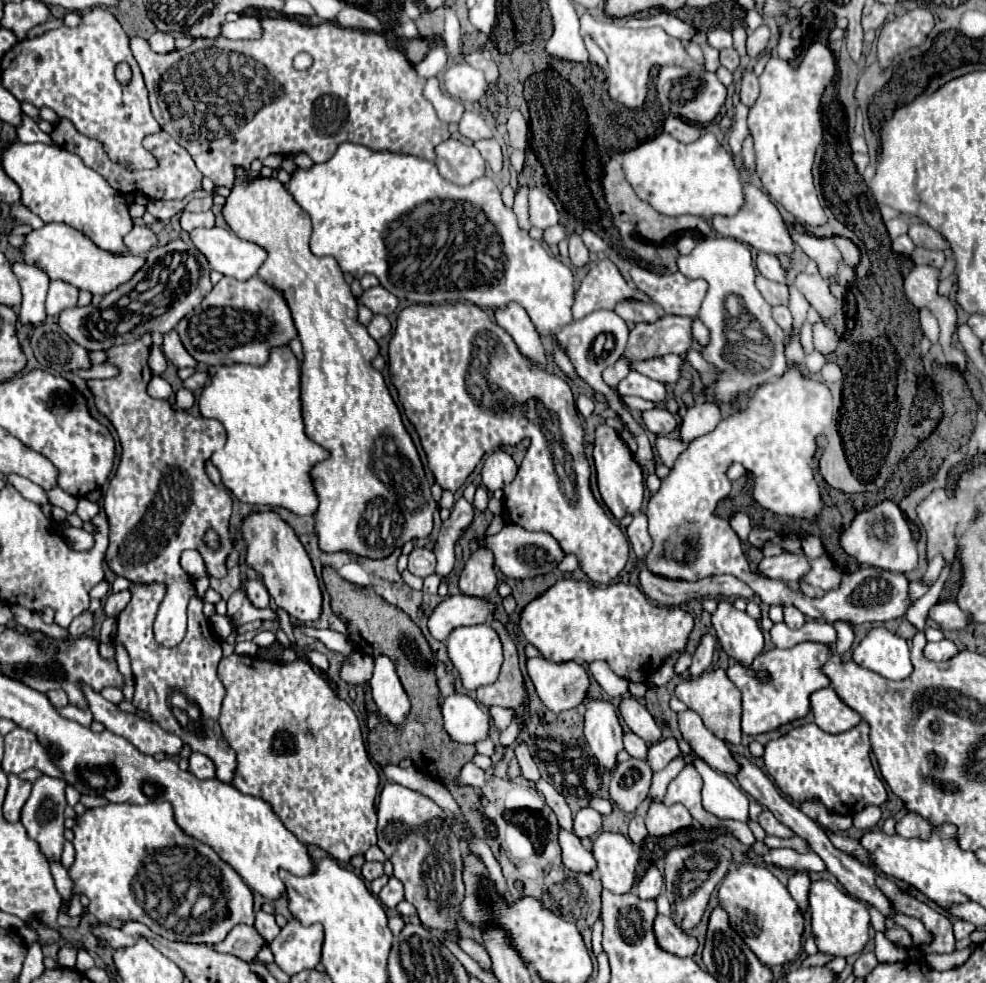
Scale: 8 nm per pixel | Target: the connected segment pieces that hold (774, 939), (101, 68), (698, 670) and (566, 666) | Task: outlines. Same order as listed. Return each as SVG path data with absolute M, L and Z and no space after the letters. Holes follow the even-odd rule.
M747 863L725 875L719 887L719 903L727 909L733 929L743 937L759 961L767 967L793 961L801 951L803 915L787 887L763 865Z
M93 7L87 11L81 25L75 29L61 25L59 29L43 33L41 37L23 39L13 45L13 49L1 59L1 79L5 89L9 89L19 101L29 101L35 107L51 107L59 117L67 117L79 133L101 141L113 161L125 161L129 169L153 169L157 165L155 157L141 145L141 141L145 135L161 131L161 127L151 115L143 75L129 49L129 37L107 7ZM119 61L129 63L133 69L133 79L125 87L119 85L113 75L113 69Z
M705 633L705 635L701 637L695 653L693 653L693 663L691 663L691 667L689 667L689 671L691 671L693 677L701 675L701 673L711 665L713 649L715 649L715 639L713 639L709 633Z
M529 657L527 673L539 699L553 713L577 707L589 693L589 673L577 661L553 663L545 657Z

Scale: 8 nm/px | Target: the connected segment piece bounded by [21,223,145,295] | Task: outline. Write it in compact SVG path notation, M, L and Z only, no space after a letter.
M47 223L41 229L31 231L25 237L25 247L21 249L25 263L33 263L39 269L43 269L49 279L61 279L77 289L89 291L93 295L107 295L109 291L115 291L121 283L127 283L143 265L145 257L133 255L133 253L111 253L101 247L97 247L89 237L85 237L81 231L65 225L65 223Z

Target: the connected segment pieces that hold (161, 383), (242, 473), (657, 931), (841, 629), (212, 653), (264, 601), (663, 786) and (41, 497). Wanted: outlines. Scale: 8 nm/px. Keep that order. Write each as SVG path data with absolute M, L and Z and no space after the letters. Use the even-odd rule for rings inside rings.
M155 375L147 385L147 393L155 399L167 399L171 395L171 385L163 377Z
M285 345L285 347L273 347L269 351L269 359L265 365L261 367L255 367L255 365L215 365L215 367L207 367L209 371L209 385L205 385L205 389L201 391L201 397L199 397L199 411L203 417L211 417L211 419L217 419L223 423L225 431L227 431L227 443L221 451L215 451L211 455L211 461L213 465L219 469L221 473L221 479L223 479L223 485L243 503L259 503L259 505L271 505L271 507L285 507L289 509L291 513L295 515L313 515L319 507L319 499L317 499L317 493L313 491L313 481L311 481L311 469L319 463L319 461L325 461L329 459L329 451L323 449L321 445L313 443L307 435L305 435L305 425L303 425L303 417L301 417L301 399L299 399L299 369L297 369L297 359L295 355L291 353L291 349Z
M657 915L655 923L653 923L653 935L657 939L657 945L663 951L669 951L679 957L691 957L697 949L697 939L691 935L685 935L673 923L673 919L669 919L665 915Z
M837 621L835 625L835 631L837 631L837 641L835 641L835 647L837 647L837 653L847 653L853 645L853 629L849 623L843 623L843 621Z
M131 583L129 593L131 593L131 601L117 617L117 633L113 637L113 643L123 645L131 659L133 681L135 681L133 705L141 711L147 711L161 727L165 727L165 731L173 731L173 735L181 735L181 739L189 743L193 751L213 759L217 779L231 783L233 769L235 769L235 751L223 739L217 723L219 707L225 697L225 687L217 677L217 665L221 661L221 645L219 645L219 639L211 633L209 621L203 615L203 601L199 597L193 597L189 601L187 637L177 647L163 647L153 637L153 621L165 597L165 585L163 583L149 583L149 585ZM175 689L179 689L187 697L187 701L193 707L197 707L199 711L197 721L187 721L185 725L177 721L169 705L171 693Z
M243 579L241 589L245 591L245 595L249 595L249 601L253 603L253 607L259 607L259 609L269 607L269 593L261 581Z
M677 755L677 759L673 759L663 771L659 773L653 773L653 779L651 779L651 787L649 787L649 799L651 801L663 801L663 795L667 791L667 785L669 781L685 767L685 759L683 755Z
M7 475L7 481L25 497L25 499L29 499L29 501L33 501L33 503L47 503L47 495L45 495L45 491L41 489L41 487L37 487L33 481L29 481L29 479L25 479L25 477L21 477L21 475Z

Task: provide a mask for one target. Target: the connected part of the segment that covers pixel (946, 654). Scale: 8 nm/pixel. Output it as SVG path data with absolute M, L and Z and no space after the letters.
M943 639L939 643L927 643L925 649L923 649L923 655L929 661L947 661L953 655L957 655L957 647L955 647L953 641Z

